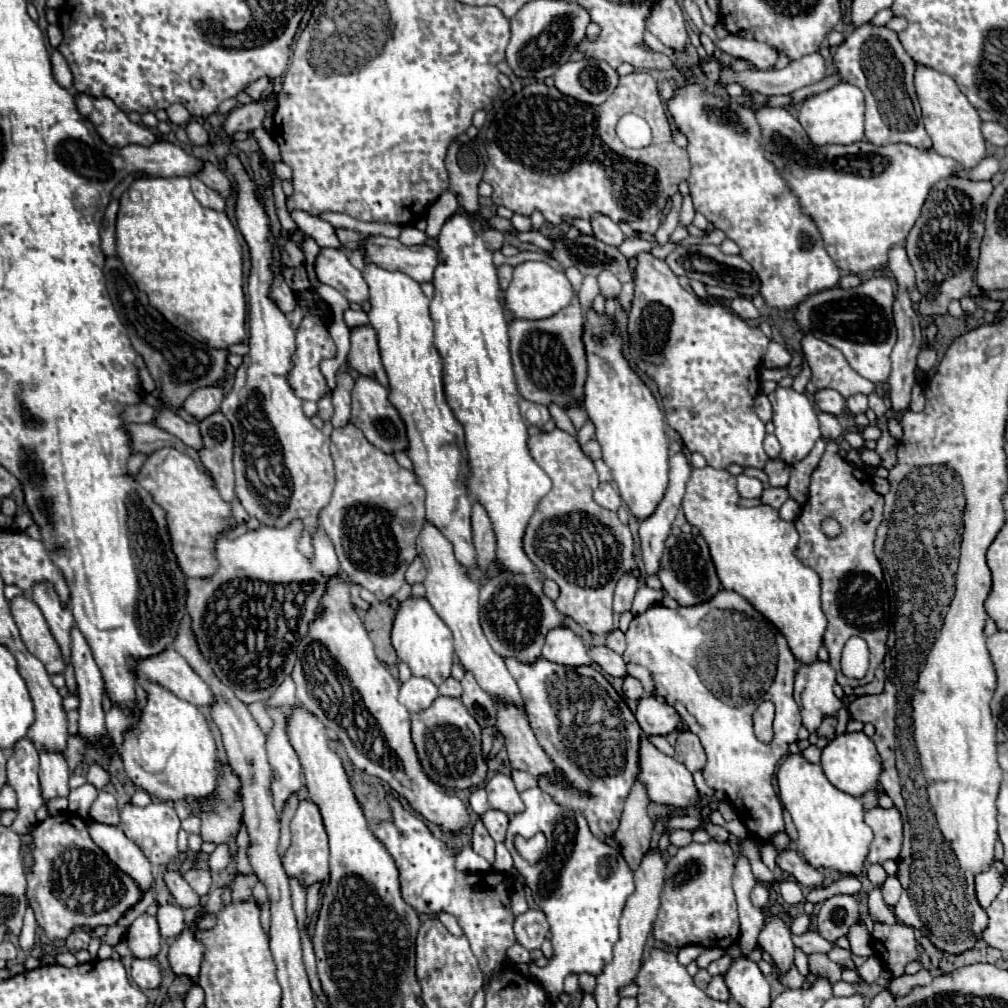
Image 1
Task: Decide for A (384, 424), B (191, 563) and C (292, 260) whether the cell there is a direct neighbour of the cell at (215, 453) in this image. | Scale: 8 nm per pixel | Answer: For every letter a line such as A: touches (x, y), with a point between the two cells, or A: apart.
A: apart
B: touches (216, 485)
C: apart

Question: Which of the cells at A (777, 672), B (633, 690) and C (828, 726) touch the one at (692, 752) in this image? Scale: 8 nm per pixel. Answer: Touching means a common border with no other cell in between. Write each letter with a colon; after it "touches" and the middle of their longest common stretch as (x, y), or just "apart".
A: touches (701, 745)
B: apart
C: apart

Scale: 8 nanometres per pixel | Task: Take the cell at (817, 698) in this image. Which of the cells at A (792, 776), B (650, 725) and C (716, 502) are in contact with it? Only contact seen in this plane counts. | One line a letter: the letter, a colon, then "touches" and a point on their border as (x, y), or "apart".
A: apart
B: apart
C: touches (805, 662)

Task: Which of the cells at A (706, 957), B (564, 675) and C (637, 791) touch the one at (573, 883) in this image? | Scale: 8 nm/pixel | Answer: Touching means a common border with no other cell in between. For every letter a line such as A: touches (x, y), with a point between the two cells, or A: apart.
A: apart
B: touches (572, 810)
C: touches (625, 860)

